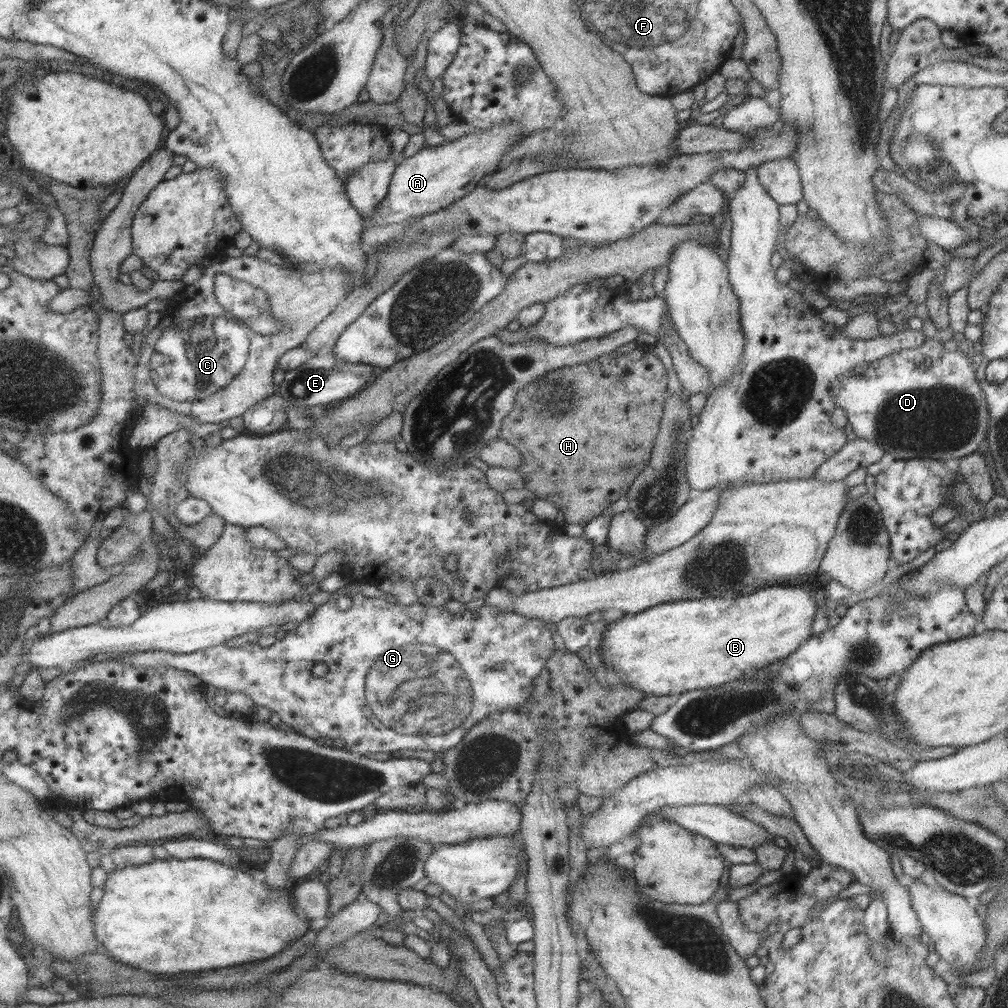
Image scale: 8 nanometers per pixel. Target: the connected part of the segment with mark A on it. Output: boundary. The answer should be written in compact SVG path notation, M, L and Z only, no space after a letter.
M495 125L495 127L491 127L491 129L487 131L479 131L477 130L477 134L471 134L469 136L465 136L460 139L455 139L453 142L443 142L441 145L437 145L436 147L423 147L415 154L410 157L404 158L400 164L395 167L395 170L392 171L392 177L390 178L386 193L384 197L381 199L381 202L378 202L378 205L374 208L374 211L369 216L361 216L362 217L362 226L364 228L371 228L371 226L385 226L385 224L397 224L399 222L403 222L403 220L407 220L407 218L413 217L422 217L426 214L431 214L436 210L441 210L446 206L449 206L452 202L459 200L461 197L464 197L470 190L473 190L477 187L477 182L483 178L484 174L491 174L491 172L495 172L495 168L498 165L498 162L501 160L502 154L506 151L506 148L515 141L518 141L521 137L525 137L527 135L521 135L519 133L519 129L515 127L515 125Z

